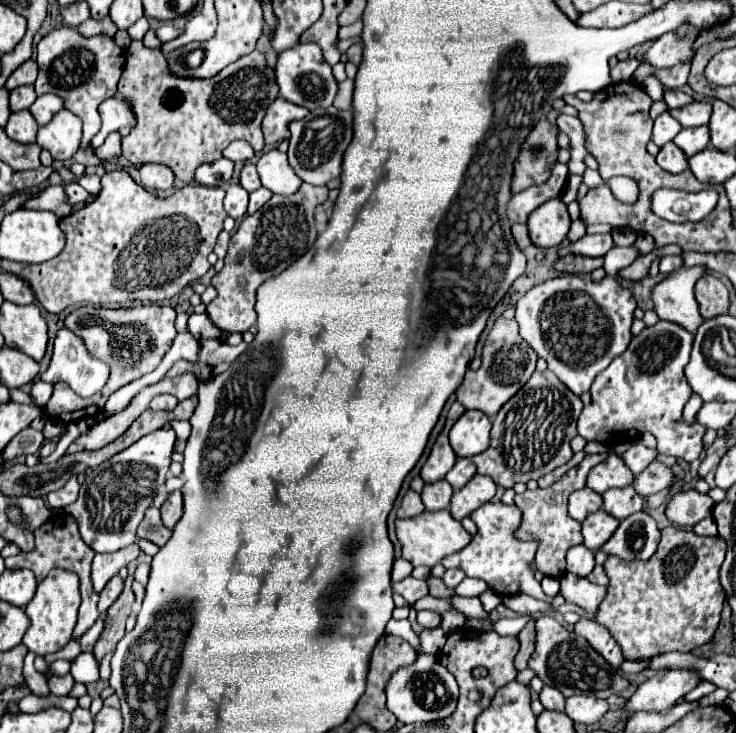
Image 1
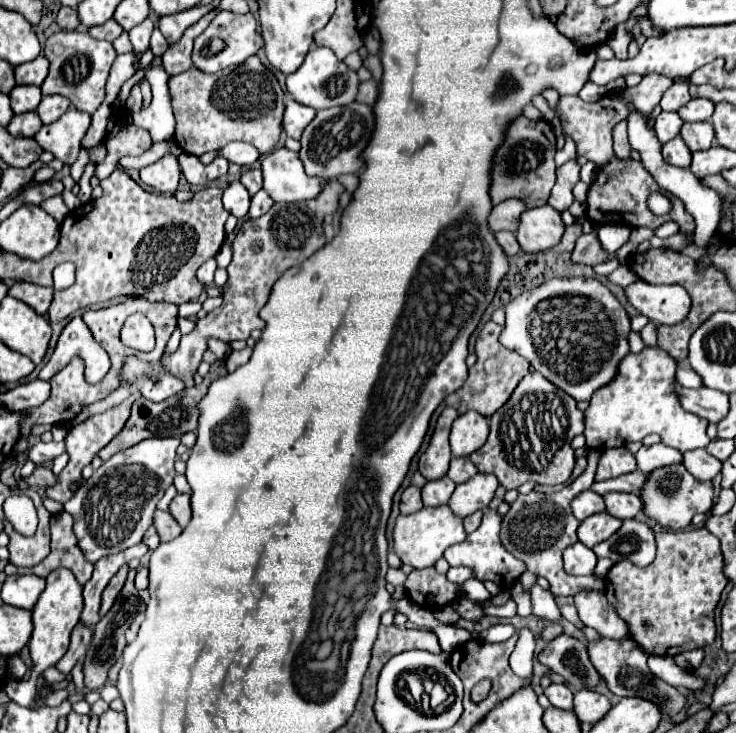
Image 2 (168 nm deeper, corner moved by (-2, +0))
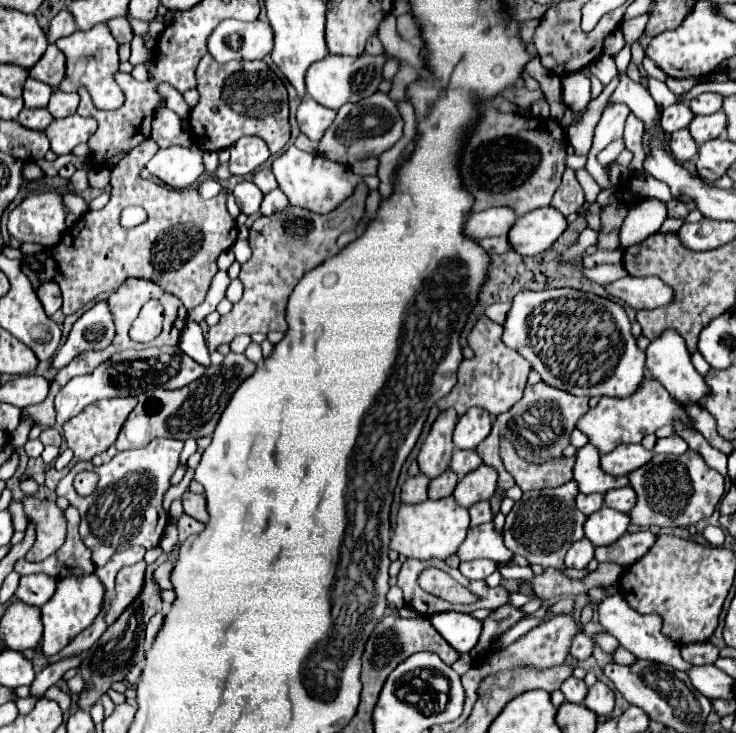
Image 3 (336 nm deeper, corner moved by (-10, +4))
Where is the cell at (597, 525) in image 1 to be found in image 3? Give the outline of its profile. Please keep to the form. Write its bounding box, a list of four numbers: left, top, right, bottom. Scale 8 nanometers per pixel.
[584,507,630,545]

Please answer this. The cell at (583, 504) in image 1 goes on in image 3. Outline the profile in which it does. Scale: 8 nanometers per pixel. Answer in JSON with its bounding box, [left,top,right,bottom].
[576,493,604,515]

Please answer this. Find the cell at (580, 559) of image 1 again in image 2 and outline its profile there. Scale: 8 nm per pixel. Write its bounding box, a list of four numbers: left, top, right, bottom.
[564,541,596,575]

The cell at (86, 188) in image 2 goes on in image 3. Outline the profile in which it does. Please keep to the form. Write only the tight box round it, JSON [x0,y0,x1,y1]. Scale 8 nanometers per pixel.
[44,115,96,155]

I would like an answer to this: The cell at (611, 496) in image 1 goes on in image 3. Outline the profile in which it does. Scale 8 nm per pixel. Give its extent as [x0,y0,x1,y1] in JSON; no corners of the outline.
[604,487,636,513]

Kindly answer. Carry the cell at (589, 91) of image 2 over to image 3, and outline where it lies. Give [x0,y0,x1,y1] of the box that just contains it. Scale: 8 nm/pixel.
[566,73,619,155]

